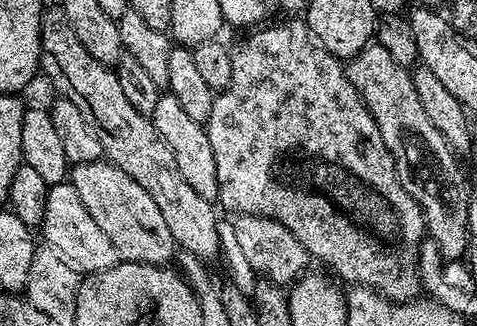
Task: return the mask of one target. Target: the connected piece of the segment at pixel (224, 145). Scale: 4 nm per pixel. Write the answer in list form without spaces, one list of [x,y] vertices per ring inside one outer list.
[[[290,17],[287,23],[278,23],[275,27],[262,25],[251,30],[247,39],[233,44],[230,56],[232,57],[232,81],[217,92],[212,105],[212,117],[204,124],[208,133],[208,141],[212,141],[212,155],[216,157],[216,179],[218,181],[219,204],[231,207],[234,213],[244,215],[261,215],[264,219],[280,221],[304,245],[307,256],[327,263],[346,285],[371,287],[378,291],[385,299],[393,303],[409,303],[419,298],[423,290],[422,278],[418,276],[418,249],[427,238],[426,222],[422,210],[416,200],[400,185],[396,165],[388,145],[384,145],[384,137],[372,117],[372,113],[364,105],[364,101],[356,93],[356,89],[348,81],[345,66],[330,51],[324,49],[320,37],[312,33],[305,18]]]

